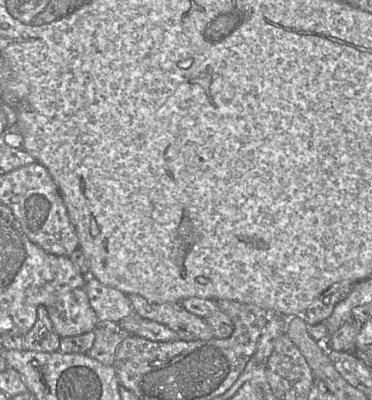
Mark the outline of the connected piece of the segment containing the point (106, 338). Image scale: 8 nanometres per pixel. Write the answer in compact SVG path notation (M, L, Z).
M100 324L94 331L95 341L88 354L104 365L113 366L118 346L130 333L111 324Z

